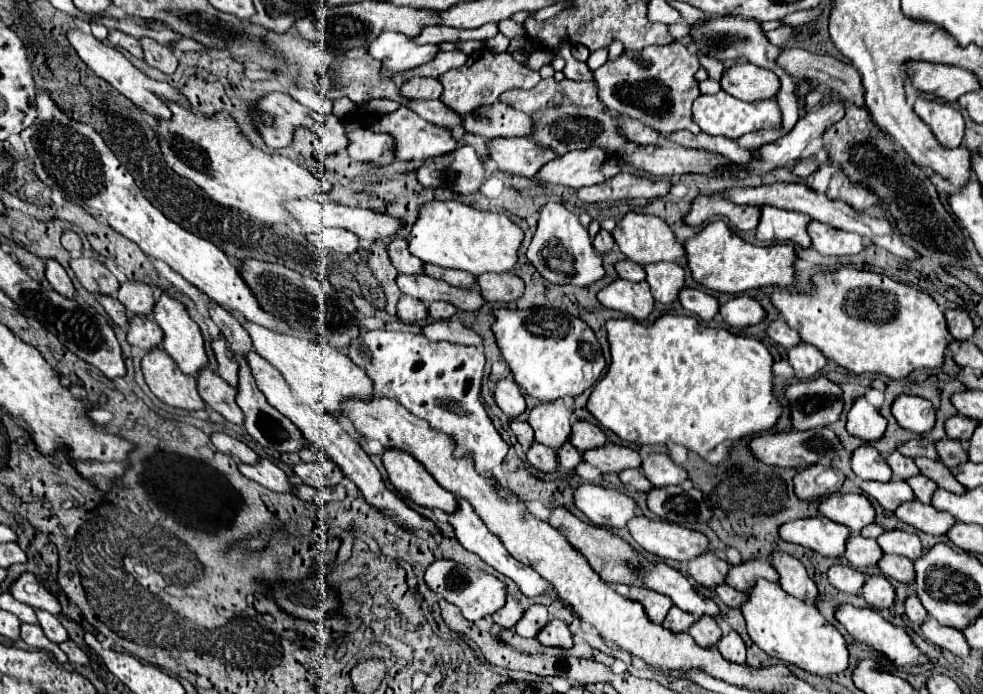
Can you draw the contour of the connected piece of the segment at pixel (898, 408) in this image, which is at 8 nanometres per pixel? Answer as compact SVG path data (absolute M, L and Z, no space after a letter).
M900 394L892 404L892 414L902 428L916 434L930 432L936 422L934 406L926 398L920 398L920 396Z

